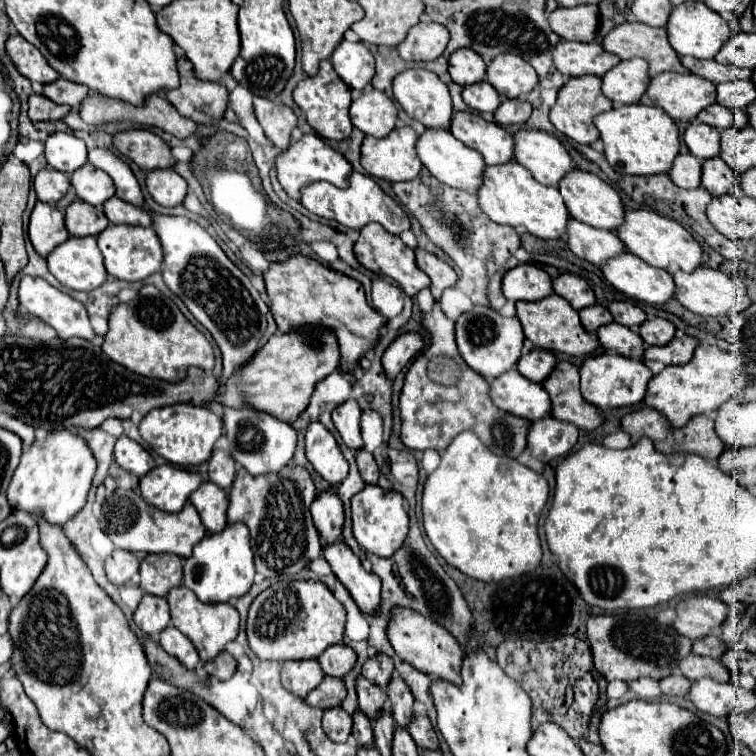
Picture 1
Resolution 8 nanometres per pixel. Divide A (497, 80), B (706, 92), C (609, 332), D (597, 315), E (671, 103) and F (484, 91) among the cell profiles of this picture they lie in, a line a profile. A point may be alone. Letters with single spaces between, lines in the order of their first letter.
A
B E
C
D
F

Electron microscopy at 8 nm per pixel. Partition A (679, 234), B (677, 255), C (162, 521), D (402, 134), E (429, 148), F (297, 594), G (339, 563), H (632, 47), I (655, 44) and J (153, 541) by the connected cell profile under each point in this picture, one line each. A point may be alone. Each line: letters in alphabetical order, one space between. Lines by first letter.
A B
C J
D
E
F
G
H I

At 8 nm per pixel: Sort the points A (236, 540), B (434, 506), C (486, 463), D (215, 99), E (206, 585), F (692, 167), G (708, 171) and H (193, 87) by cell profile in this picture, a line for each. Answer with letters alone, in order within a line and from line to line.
A E
B C
D H
F
G

